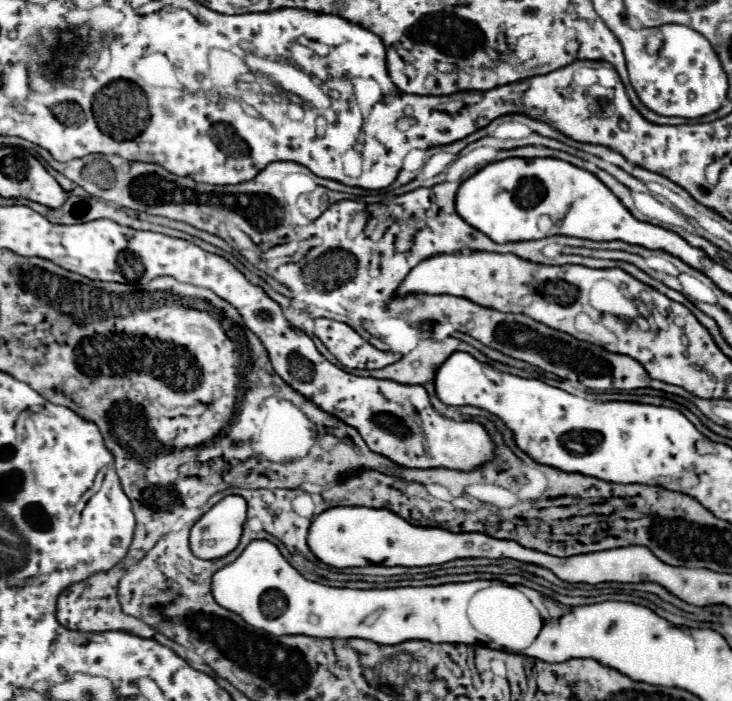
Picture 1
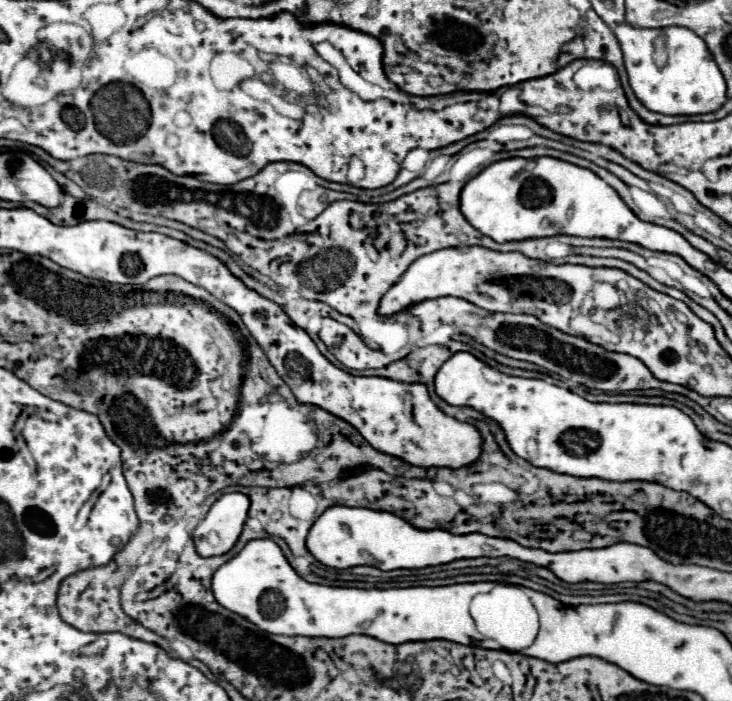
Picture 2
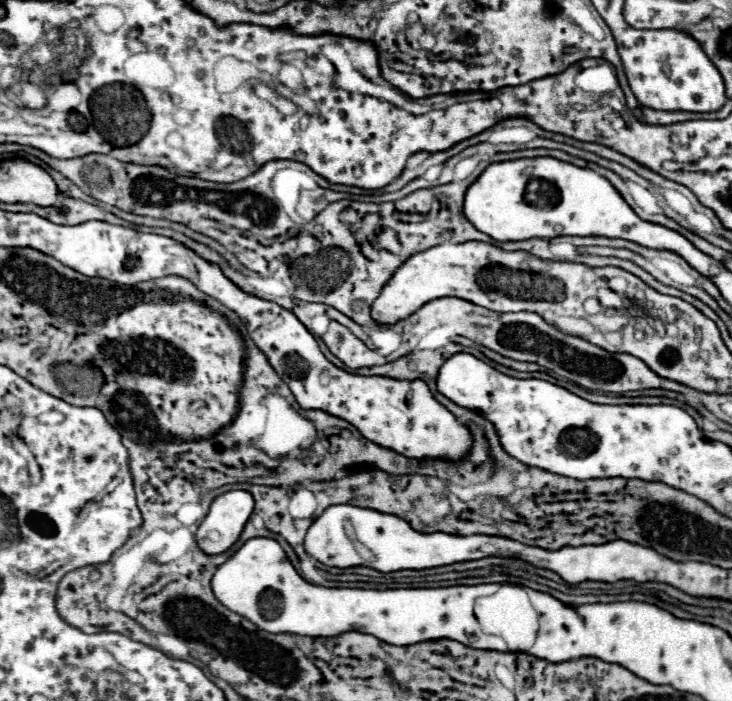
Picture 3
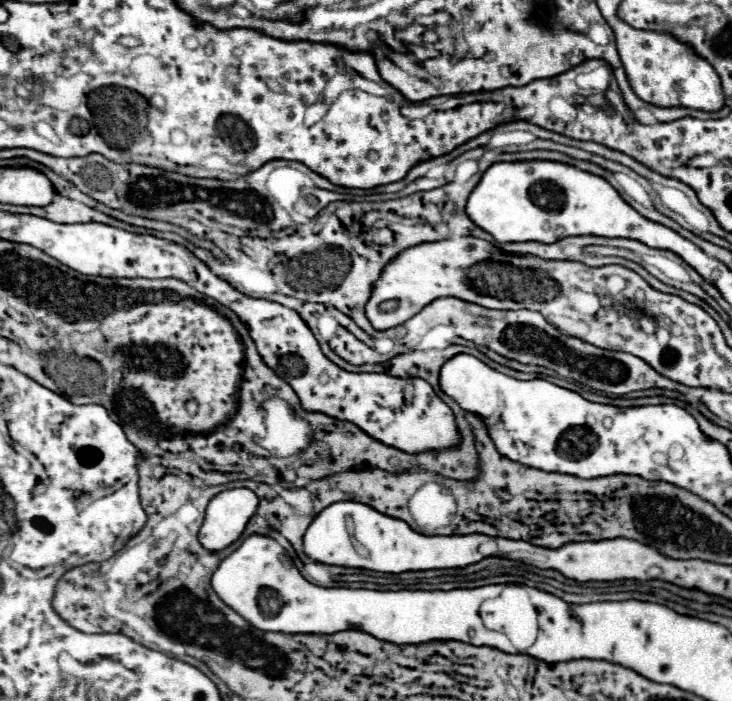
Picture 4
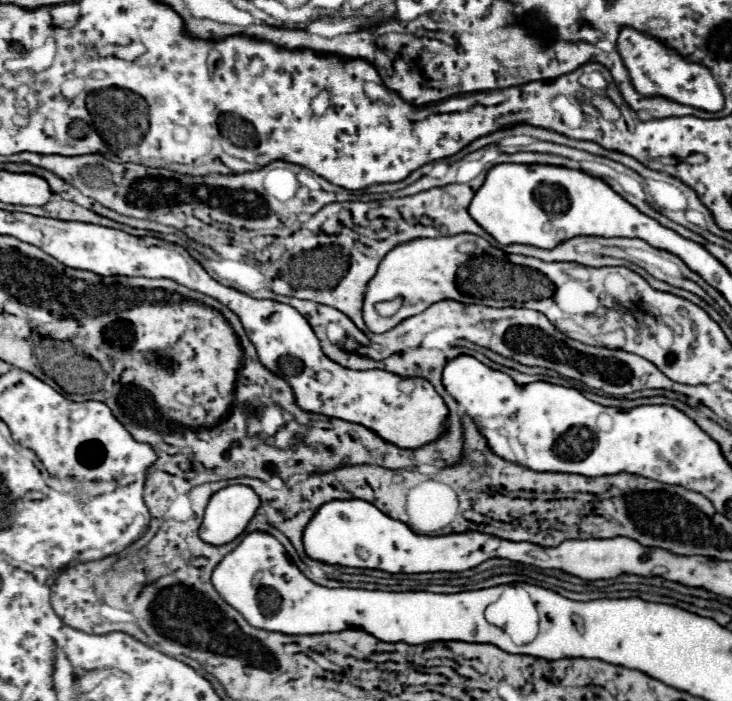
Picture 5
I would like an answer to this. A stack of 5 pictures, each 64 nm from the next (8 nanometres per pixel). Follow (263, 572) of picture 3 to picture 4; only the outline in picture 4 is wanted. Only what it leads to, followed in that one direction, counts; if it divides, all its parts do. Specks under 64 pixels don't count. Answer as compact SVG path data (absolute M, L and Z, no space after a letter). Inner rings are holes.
M248 536L242 546L222 560L218 570L212 576L212 588L220 596L224 604L228 604L234 612L246 618L252 626L264 632L284 632L284 634L336 634L342 630L362 630L378 640L392 642L398 646L404 644L422 644L432 640L458 640L472 646L490 646L496 648L496 632L484 628L478 606L486 598L494 598L500 594L502 584L480 586L480 588L456 588L456 590L354 590L354 588L322 588L308 582L286 550L270 536Z

